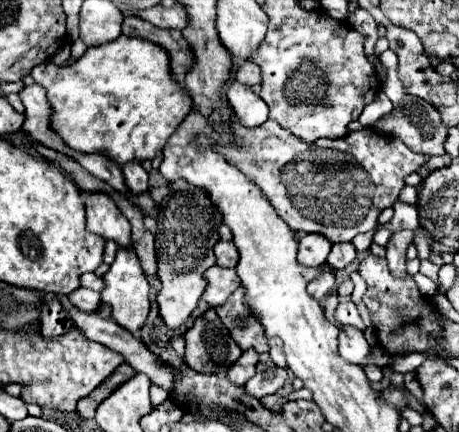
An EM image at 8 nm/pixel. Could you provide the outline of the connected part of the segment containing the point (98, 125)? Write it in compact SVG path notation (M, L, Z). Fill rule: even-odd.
M120 35L112 43L98 47L88 47L86 53L68 67L58 67L52 61L44 61L30 71L32 79L48 91L50 103L54 107L52 127L54 131L76 151L82 153L102 153L108 155L118 165L128 161L154 159L178 129L184 117L194 109L188 91L170 75L170 55L162 51L156 43L146 39L130 39Z

